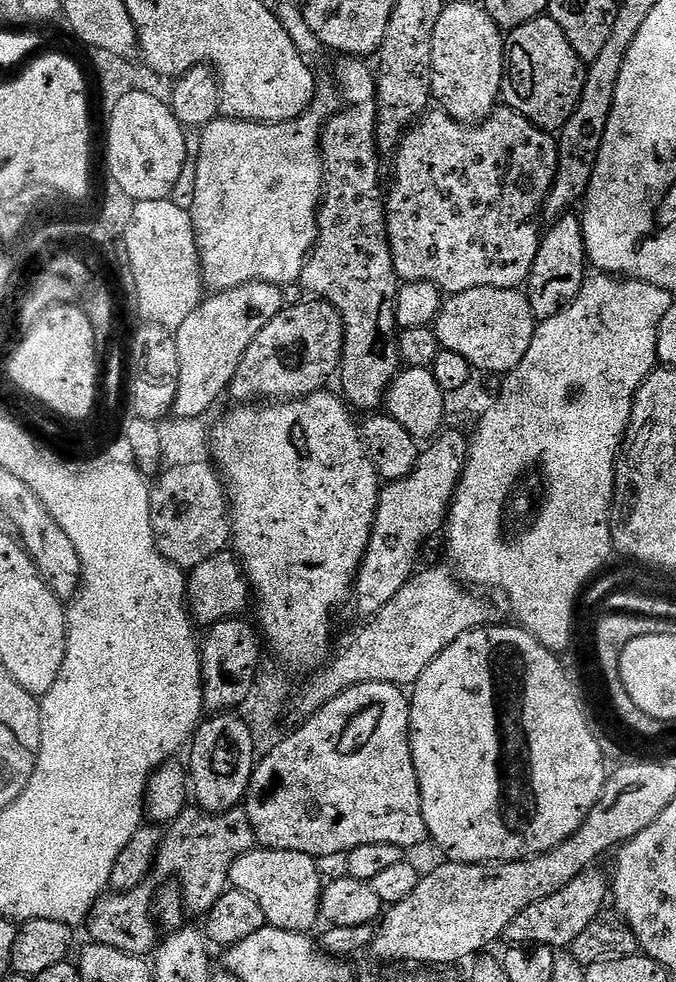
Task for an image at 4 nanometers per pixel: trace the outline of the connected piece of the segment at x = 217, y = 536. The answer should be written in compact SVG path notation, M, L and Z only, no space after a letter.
M211 463L167 467L156 481L151 489L151 520L156 545L168 561L191 570L227 549L231 541L230 501L225 483Z

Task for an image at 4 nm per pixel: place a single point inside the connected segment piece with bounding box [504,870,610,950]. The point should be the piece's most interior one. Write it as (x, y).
(557, 921)

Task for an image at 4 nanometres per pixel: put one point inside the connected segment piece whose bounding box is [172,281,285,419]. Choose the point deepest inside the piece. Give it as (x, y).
(211, 343)

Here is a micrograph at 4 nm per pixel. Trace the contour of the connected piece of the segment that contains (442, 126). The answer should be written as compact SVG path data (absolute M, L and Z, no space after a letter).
M507 106L497 107L491 116L478 124L459 124L454 118L447 116L443 110L435 111L424 112L403 133L399 147L394 153L396 177L392 180L392 189L389 192L387 189L386 192L385 222L396 275L401 281L409 284L422 282L433 284L444 294L474 290L475 287L519 289L528 282L528 275L531 267L534 266L535 255L538 254L542 239L541 233L536 233L536 215L542 212L542 205L547 201L548 192L556 177L556 167L560 157L557 137L538 127L537 124L529 122L522 114L518 114L513 108Z

